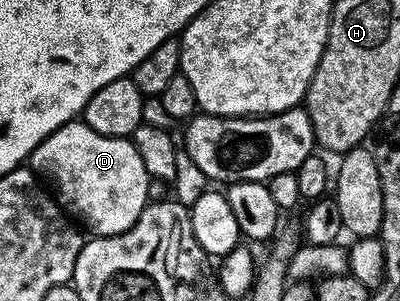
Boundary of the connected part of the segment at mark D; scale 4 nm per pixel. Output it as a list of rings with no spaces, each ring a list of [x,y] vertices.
[[[79,118],[46,136],[31,151],[29,164],[40,177],[48,176],[55,183],[53,192],[60,205],[87,223],[95,236],[116,236],[129,230],[149,203],[147,191],[153,181],[134,143],[122,136],[97,134]]]

